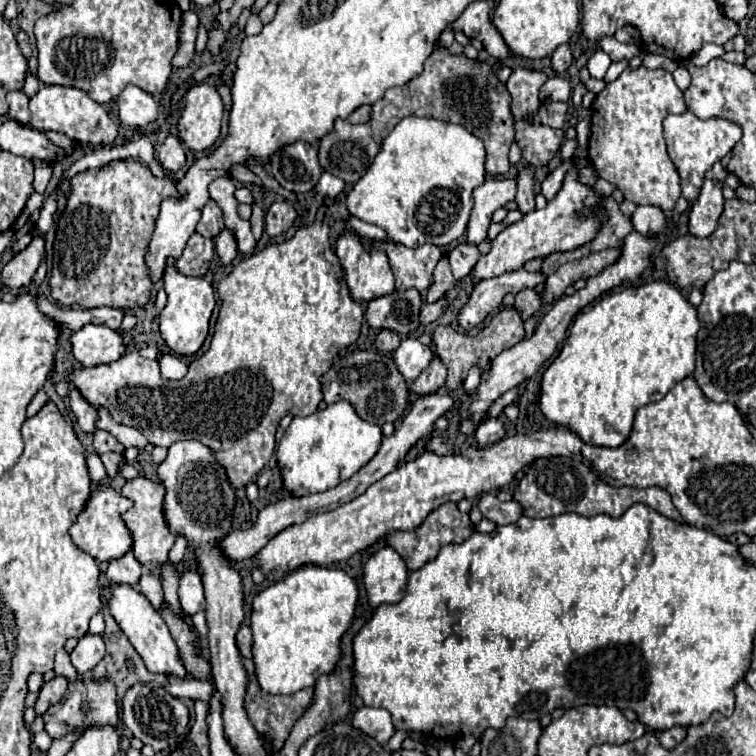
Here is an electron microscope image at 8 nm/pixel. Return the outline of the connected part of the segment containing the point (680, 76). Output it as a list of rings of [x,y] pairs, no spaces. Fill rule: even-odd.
[[[679,64],[679,66],[675,68],[673,78],[675,78],[675,84],[677,84],[683,92],[691,86],[691,74],[689,74],[689,70],[687,70],[683,64]]]

